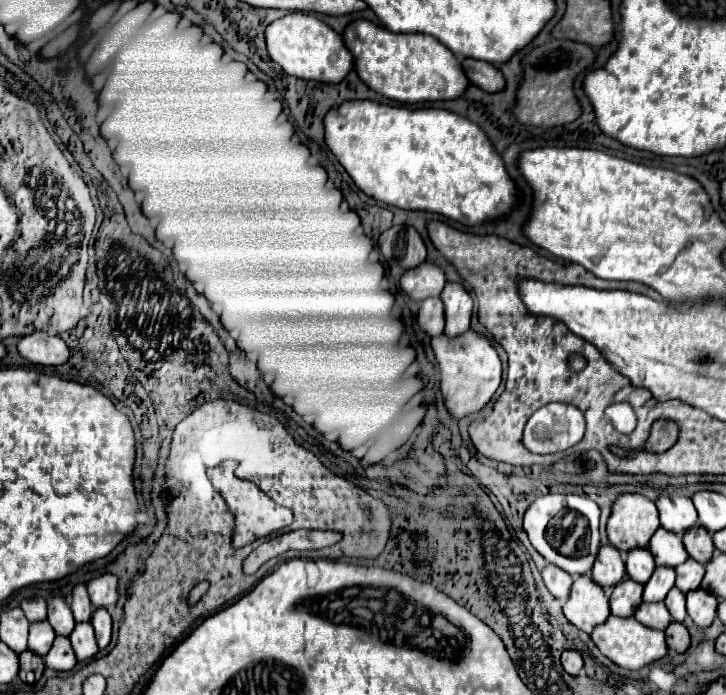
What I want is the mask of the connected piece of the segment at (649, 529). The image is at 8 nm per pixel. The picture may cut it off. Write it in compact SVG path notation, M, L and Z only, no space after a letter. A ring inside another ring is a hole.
M620 495L608 521L608 541L618 551L648 547L652 533L660 527L656 505L644 495Z

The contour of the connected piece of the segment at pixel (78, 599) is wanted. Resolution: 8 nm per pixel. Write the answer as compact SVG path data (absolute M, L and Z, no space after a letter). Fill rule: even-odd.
M78 585L72 593L74 601L72 601L72 613L74 613L74 619L76 623L82 623L82 621L90 621L94 609L92 609L92 603L90 603L90 597L86 593L86 587L84 585Z

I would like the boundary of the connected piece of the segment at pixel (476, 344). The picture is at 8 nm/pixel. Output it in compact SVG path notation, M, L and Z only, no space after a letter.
M468 329L456 337L442 333L440 337L432 339L432 349L436 355L436 365L440 369L440 391L446 399L448 411L456 419L462 419L470 413L480 413L502 381L502 363L492 339L474 329Z

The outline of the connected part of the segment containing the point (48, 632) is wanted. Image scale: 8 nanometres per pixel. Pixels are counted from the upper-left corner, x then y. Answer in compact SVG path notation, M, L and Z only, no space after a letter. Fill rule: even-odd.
M40 621L40 623L32 623L30 625L30 639L28 639L28 649L40 657L44 657L50 647L52 641L56 639L54 629L50 627L48 621Z

